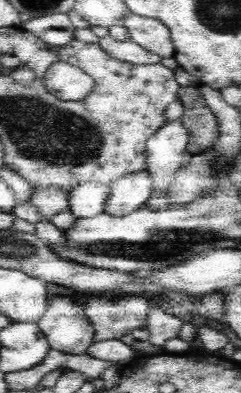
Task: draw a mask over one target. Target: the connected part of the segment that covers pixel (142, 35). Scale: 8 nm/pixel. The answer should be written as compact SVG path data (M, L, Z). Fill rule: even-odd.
M129 16L124 25L130 30L133 42L162 57L173 57L175 52L171 29L155 18Z

